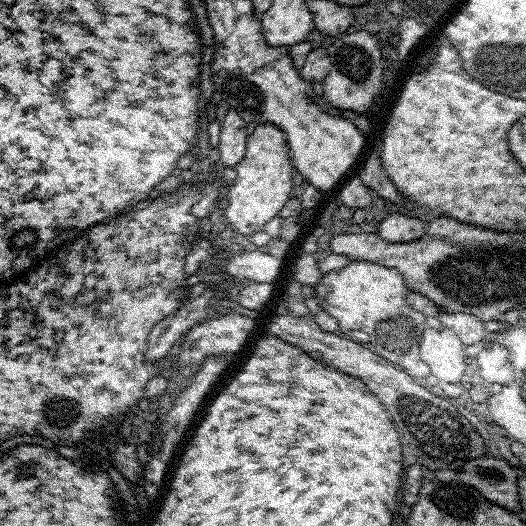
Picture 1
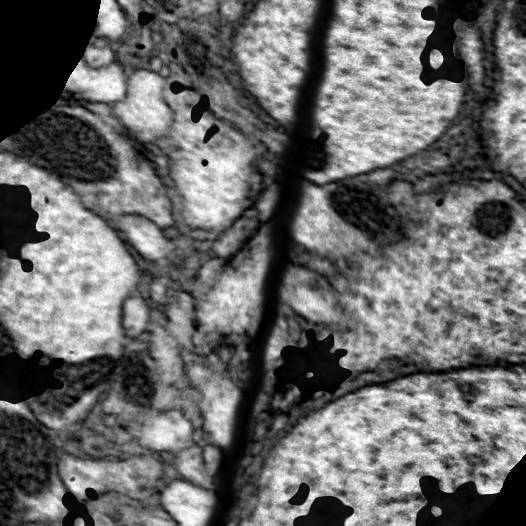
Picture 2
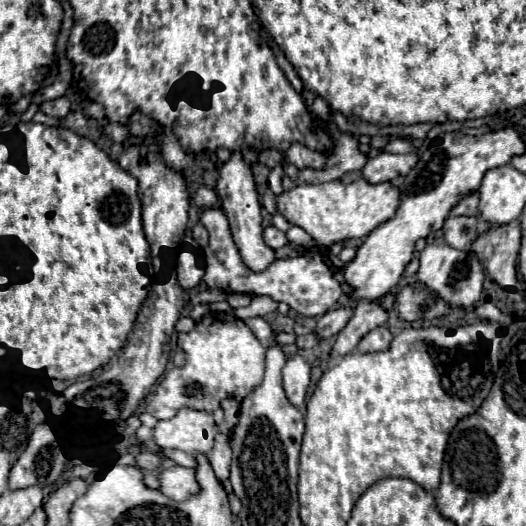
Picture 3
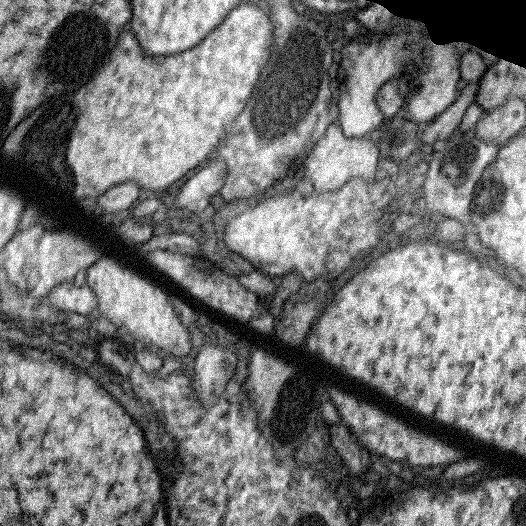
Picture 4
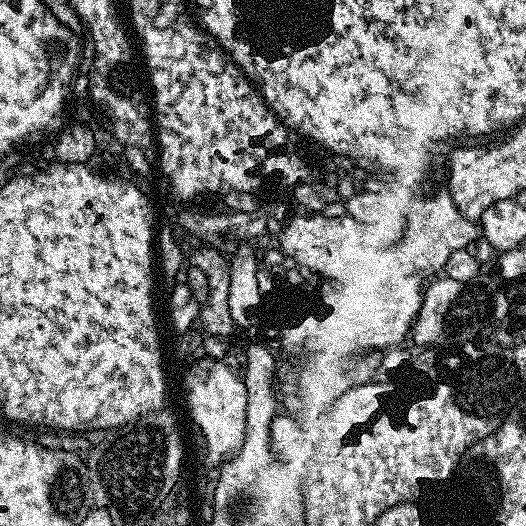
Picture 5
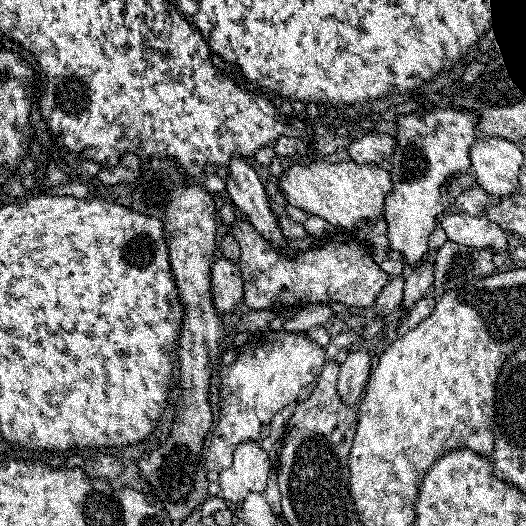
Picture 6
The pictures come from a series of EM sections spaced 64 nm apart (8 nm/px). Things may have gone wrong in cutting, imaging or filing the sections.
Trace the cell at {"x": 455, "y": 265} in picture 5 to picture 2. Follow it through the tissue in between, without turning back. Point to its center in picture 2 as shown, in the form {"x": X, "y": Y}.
{"x": 188, "y": 463}

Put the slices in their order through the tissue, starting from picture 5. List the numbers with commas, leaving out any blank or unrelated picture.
5, 1, 3, 6, 2, 4

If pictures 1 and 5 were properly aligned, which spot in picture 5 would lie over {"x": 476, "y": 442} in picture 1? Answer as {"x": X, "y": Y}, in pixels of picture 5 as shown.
{"x": 133, "y": 508}

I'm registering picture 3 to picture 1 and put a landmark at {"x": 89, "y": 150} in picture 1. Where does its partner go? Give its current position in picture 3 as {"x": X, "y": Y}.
{"x": 342, "y": 29}

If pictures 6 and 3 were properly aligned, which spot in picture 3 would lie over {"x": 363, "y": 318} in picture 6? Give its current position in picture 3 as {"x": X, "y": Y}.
{"x": 309, "y": 323}

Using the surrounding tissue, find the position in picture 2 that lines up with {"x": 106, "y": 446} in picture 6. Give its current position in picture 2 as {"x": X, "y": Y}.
{"x": 244, "y": 17}

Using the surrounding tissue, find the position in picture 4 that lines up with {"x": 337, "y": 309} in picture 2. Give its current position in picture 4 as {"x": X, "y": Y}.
{"x": 212, "y": 386}

